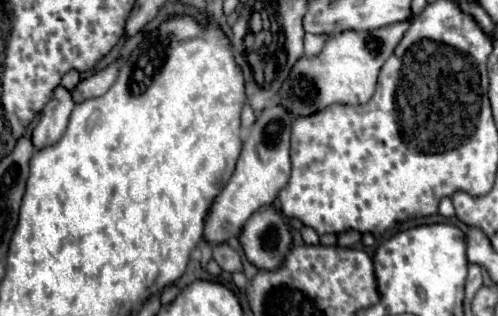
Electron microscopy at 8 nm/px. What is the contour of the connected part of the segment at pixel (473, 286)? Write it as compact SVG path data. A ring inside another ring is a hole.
M470 264L468 270L468 280L466 280L466 296L470 300L470 296L474 296L482 286L482 268L478 264Z

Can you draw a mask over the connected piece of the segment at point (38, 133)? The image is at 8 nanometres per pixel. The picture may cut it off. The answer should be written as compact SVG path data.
M56 86L52 98L44 106L40 120L32 132L34 148L40 148L40 144L54 144L60 138L60 132L64 132L72 108L74 108L74 100L70 90L66 90L64 86Z

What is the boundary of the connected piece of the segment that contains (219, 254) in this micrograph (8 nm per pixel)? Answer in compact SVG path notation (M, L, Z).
M218 244L212 248L212 256L218 262L218 266L226 272L242 272L242 260L240 254L230 248L228 244Z

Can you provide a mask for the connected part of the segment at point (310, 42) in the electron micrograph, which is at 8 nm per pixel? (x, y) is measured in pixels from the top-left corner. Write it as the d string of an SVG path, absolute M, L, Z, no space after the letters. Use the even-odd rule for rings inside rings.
M306 34L306 40L304 40L304 52L306 52L306 56L316 56L322 50L324 42L326 42L326 36Z

